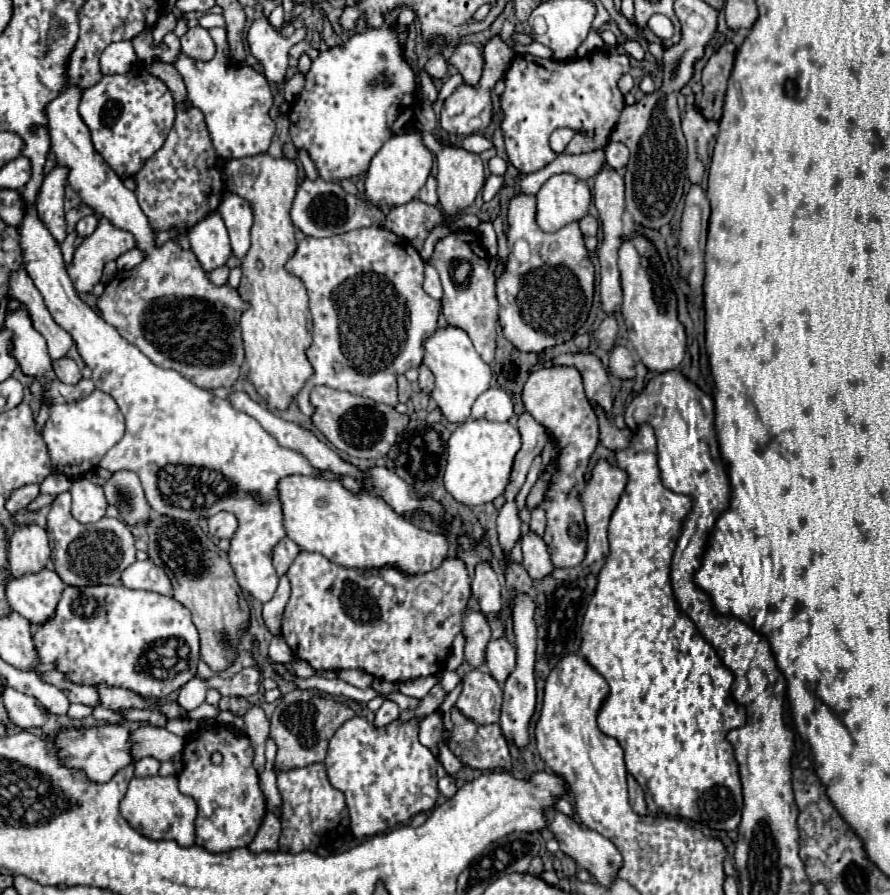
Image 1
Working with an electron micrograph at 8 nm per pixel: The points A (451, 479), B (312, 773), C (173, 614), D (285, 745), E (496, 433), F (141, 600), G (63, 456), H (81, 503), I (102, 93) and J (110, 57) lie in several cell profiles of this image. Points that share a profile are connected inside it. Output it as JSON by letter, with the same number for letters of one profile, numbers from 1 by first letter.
{"A":1,"B":2,"C":3,"D":4,"E":1,"F":3,"G":5,"H":6,"I":7,"J":8}

